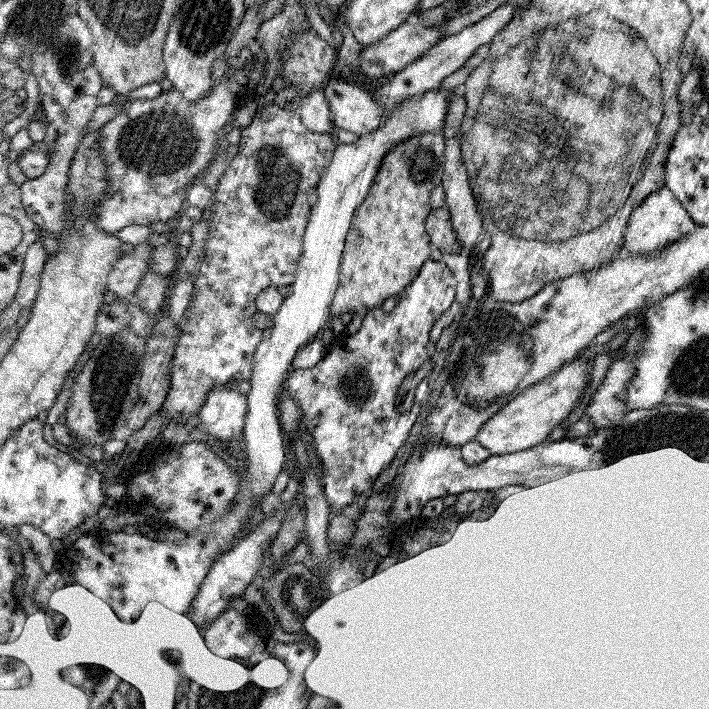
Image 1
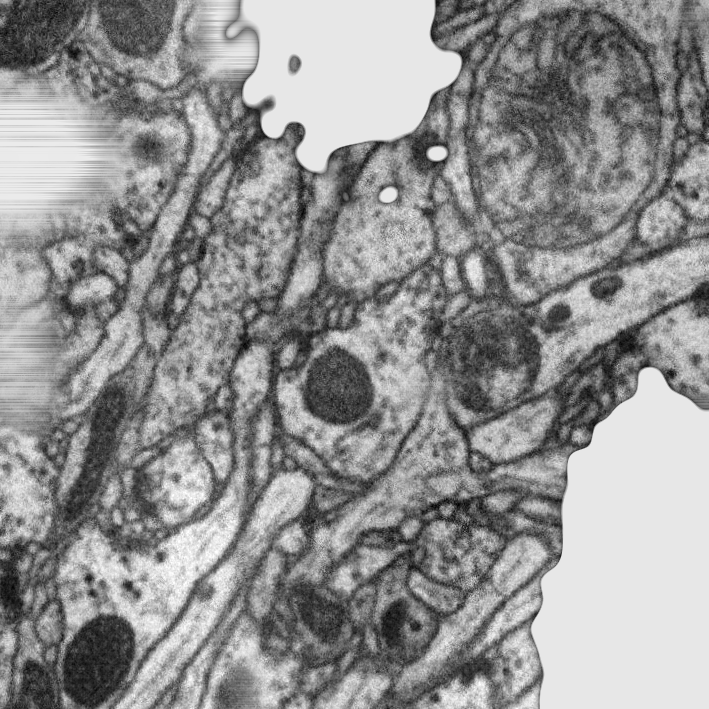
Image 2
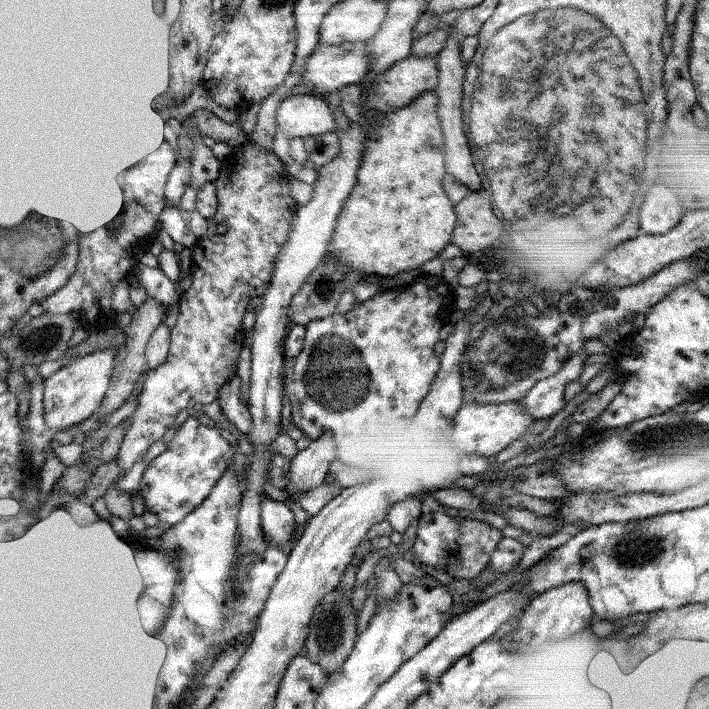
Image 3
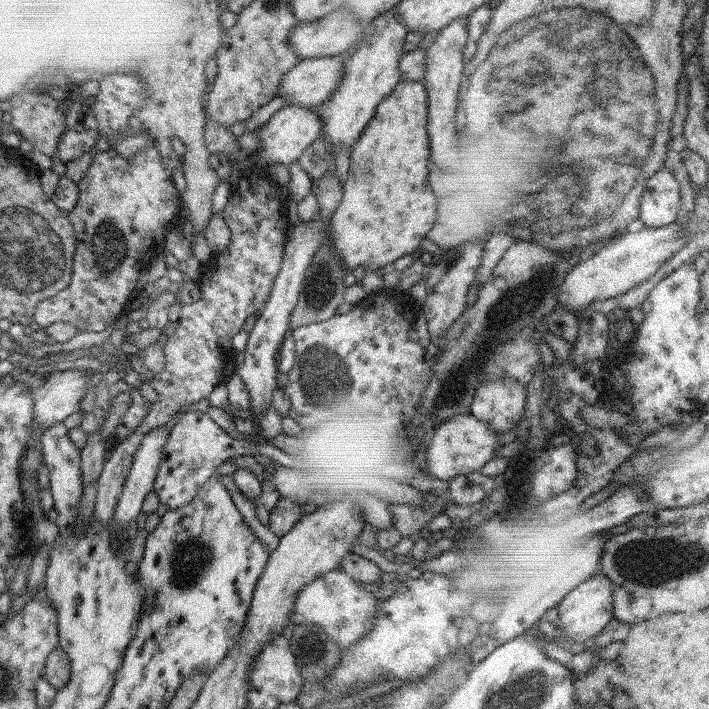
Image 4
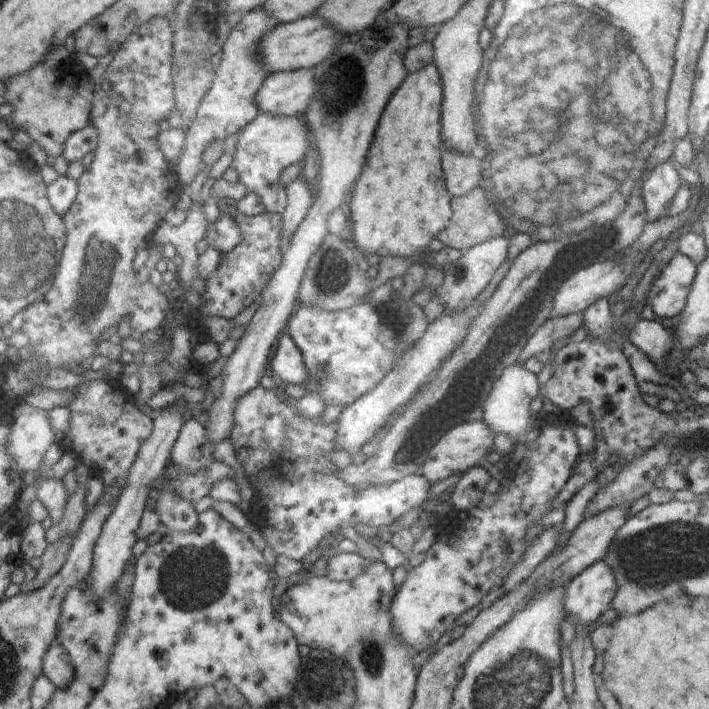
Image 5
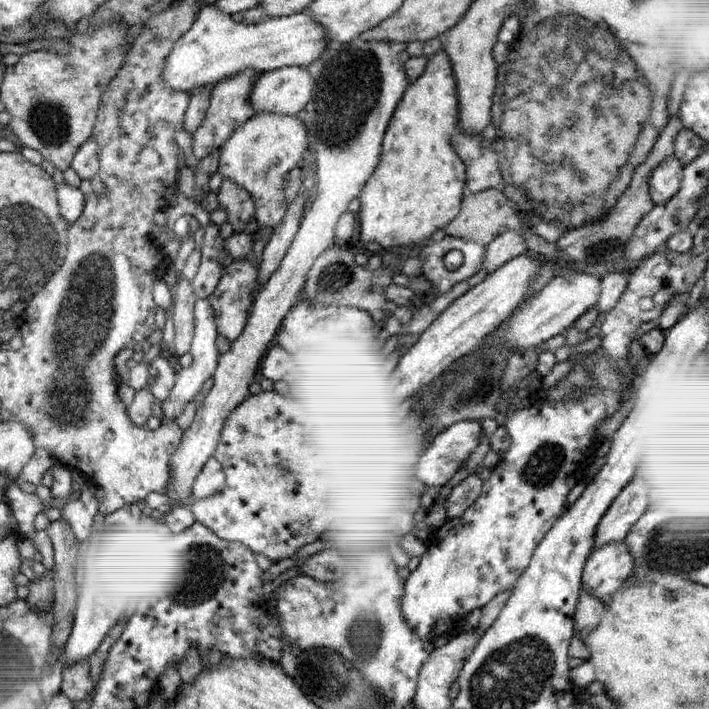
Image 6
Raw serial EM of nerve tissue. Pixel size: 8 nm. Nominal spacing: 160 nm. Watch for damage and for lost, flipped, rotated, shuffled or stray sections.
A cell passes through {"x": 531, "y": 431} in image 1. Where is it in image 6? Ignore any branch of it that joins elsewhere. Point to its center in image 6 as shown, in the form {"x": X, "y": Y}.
{"x": 451, "y": 449}

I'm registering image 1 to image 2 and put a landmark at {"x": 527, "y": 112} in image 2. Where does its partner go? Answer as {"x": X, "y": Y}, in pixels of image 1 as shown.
{"x": 523, "y": 114}

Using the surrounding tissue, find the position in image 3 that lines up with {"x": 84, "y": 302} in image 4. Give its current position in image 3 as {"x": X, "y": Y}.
{"x": 84, "y": 298}

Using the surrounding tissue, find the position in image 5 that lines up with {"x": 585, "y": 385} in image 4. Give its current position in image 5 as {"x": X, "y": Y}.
{"x": 587, "y": 377}

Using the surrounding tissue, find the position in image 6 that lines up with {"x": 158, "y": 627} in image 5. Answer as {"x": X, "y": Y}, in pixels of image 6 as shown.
{"x": 166, "y": 621}

